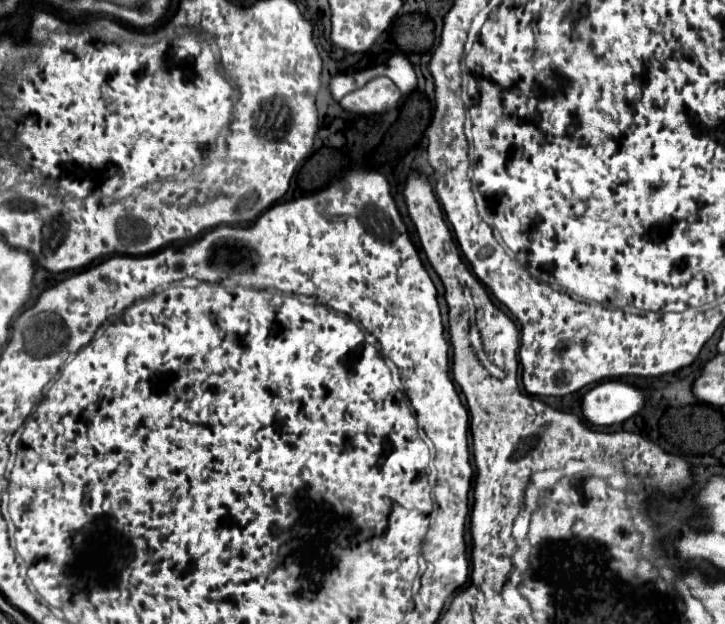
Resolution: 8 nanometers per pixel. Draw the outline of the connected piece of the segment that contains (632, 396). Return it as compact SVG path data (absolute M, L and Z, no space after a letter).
M607 380L583 396L583 416L597 426L621 424L645 406L645 398L643 388L623 380Z

